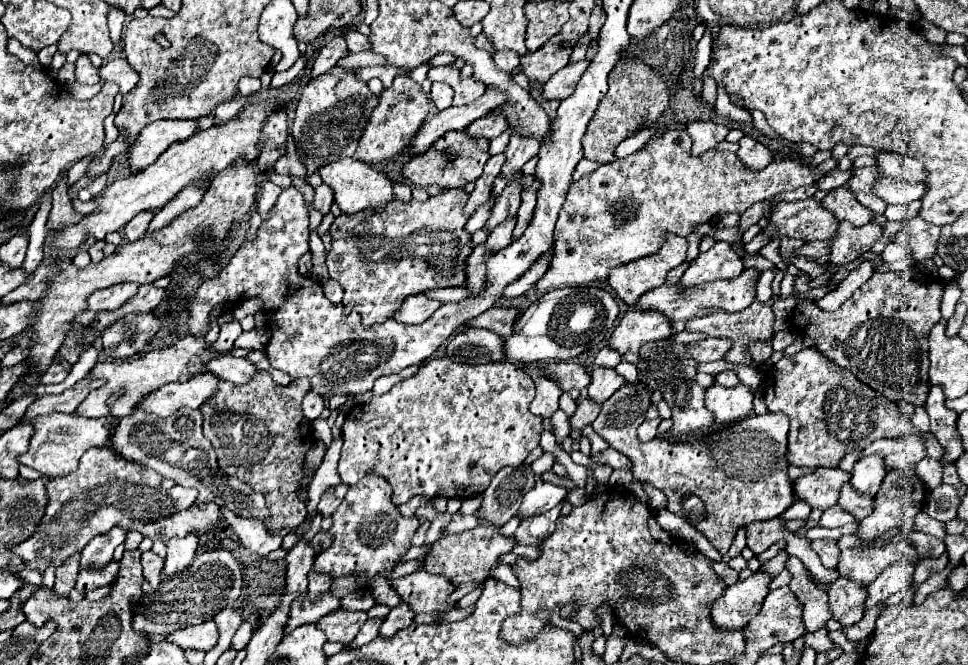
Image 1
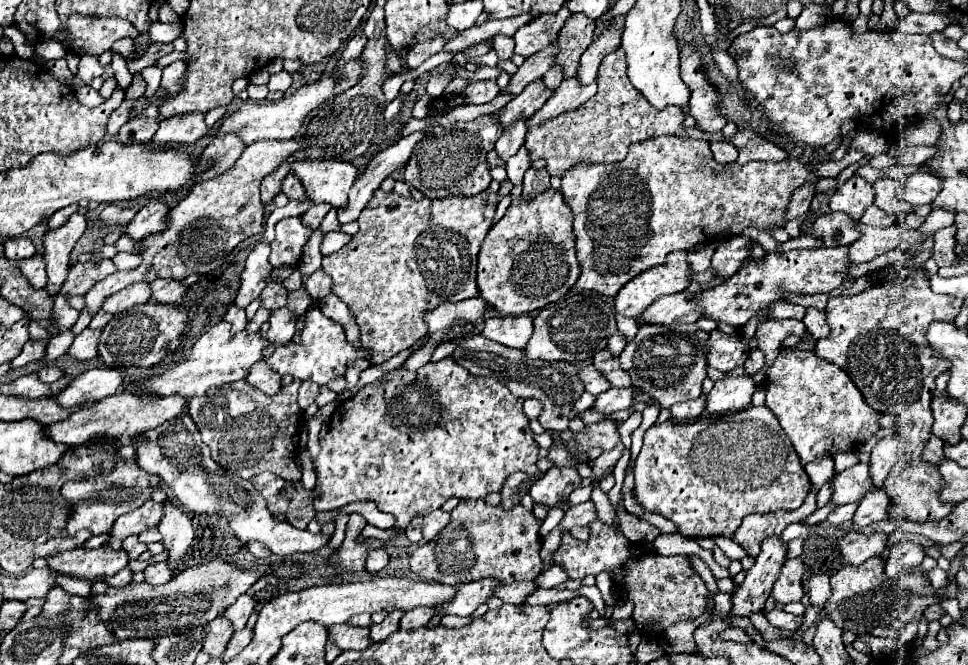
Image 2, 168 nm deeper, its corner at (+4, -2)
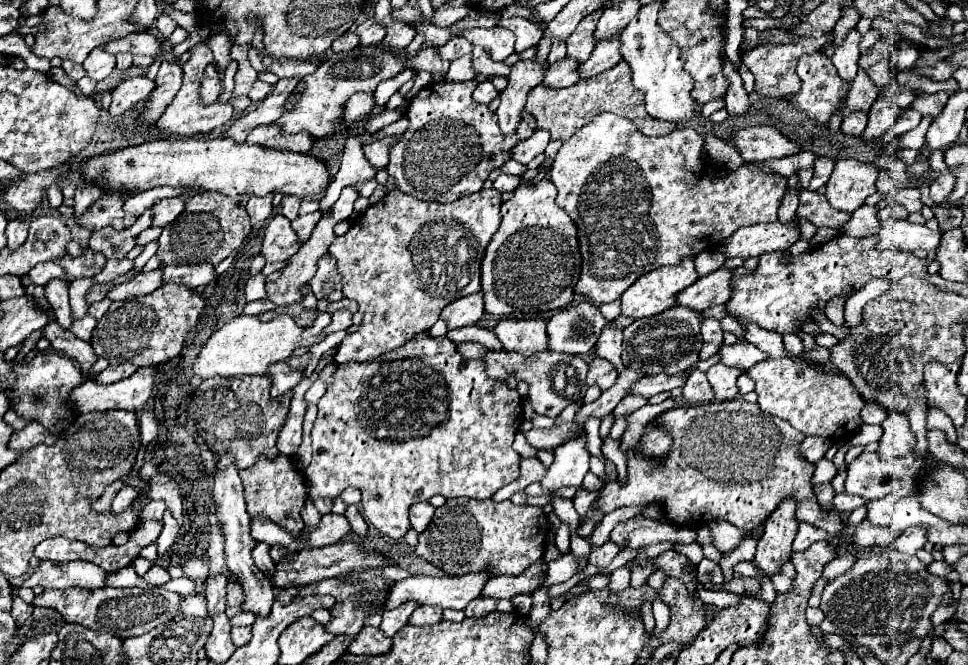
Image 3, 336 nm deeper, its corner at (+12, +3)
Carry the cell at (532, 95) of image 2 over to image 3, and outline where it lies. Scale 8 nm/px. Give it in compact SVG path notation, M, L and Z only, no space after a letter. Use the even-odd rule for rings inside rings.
M562 59L558 63L552 63L544 77L542 77L542 85L550 87L550 89L562 89L562 87L568 87L568 85L574 85L578 83L578 63L576 61L568 61L568 59Z

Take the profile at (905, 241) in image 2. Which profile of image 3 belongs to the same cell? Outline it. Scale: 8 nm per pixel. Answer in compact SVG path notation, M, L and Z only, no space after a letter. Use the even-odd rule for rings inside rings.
M886 219L882 221L882 229L878 233L876 249L900 249L900 251L916 251L926 249L934 251L940 241L940 231L930 231L924 225L910 223L906 219Z

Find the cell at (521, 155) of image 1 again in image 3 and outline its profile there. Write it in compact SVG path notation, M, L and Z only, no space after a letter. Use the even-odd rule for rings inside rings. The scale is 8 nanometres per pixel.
M604 41L604 45L596 45L590 59L584 61L578 69L580 79L590 79L596 77L608 69L612 69L620 61L620 41Z

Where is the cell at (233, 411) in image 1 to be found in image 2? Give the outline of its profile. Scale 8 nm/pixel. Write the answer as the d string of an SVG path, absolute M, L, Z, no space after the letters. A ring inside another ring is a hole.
M240 380L190 398L188 410L202 434L202 440L212 448L212 458L222 468L234 474L244 474L246 480L268 470L284 480L296 482L300 480L300 472L296 468L298 444L294 442L294 436L302 418L302 410L298 406L298 388L300 380L294 380L276 396L266 396L254 386L248 386L246 380Z

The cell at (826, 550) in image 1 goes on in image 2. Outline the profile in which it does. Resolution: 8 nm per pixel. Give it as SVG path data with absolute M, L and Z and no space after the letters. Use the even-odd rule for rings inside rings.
M852 530L840 542L840 558L842 558L842 562L858 566L858 564L866 562L868 558L882 556L886 546L888 546L888 534L884 534L884 532L862 534L862 532Z

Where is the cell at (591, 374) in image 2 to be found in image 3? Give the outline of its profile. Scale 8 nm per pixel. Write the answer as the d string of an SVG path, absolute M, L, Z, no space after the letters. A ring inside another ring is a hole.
M594 359L590 363L588 375L586 375L586 383L588 385L598 385L600 389L610 389L612 383L616 383L616 369L610 361L606 359Z

